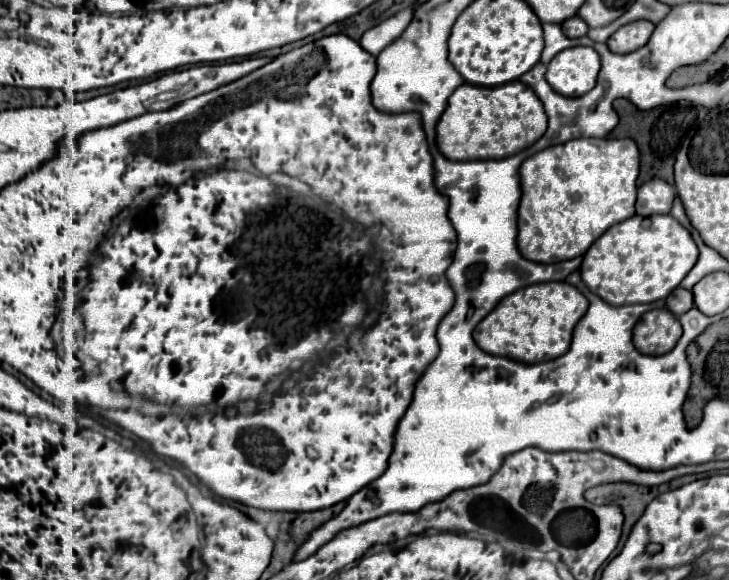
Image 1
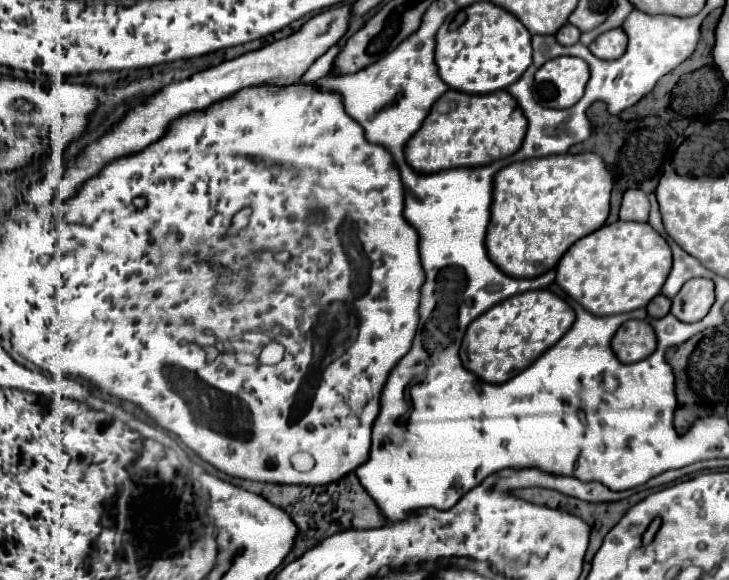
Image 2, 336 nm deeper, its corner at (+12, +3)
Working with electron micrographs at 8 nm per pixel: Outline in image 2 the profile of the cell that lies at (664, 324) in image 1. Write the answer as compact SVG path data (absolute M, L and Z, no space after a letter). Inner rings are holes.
M628 320L612 338L612 350L624 364L640 362L656 350L656 332L646 320Z

